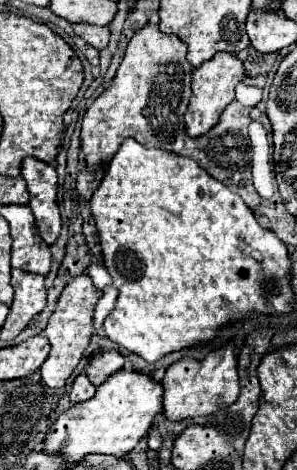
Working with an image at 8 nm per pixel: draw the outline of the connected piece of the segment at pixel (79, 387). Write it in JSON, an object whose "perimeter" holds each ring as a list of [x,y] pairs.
{"perimeter":[[[80,373],[80,375],[74,379],[74,383],[72,383],[70,401],[72,401],[72,403],[82,403],[82,401],[94,397],[94,393],[96,393],[96,387],[88,381],[88,377],[86,377],[84,373]]]}

